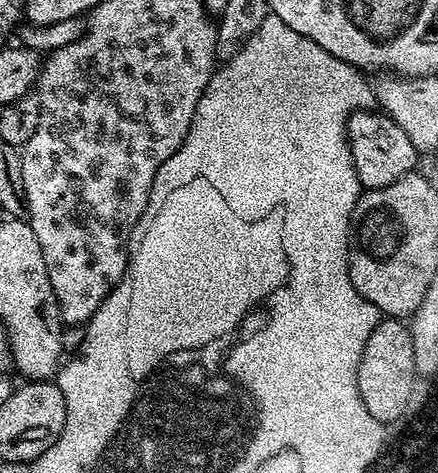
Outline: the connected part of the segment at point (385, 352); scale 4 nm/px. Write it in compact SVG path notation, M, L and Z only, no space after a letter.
M385 317L375 331L371 331L371 339L367 339L367 347L363 347L363 355L359 359L357 386L363 407L367 407L367 411L371 411L371 415L382 423L399 420L409 409L413 380L418 380L418 377L410 326L396 317Z

